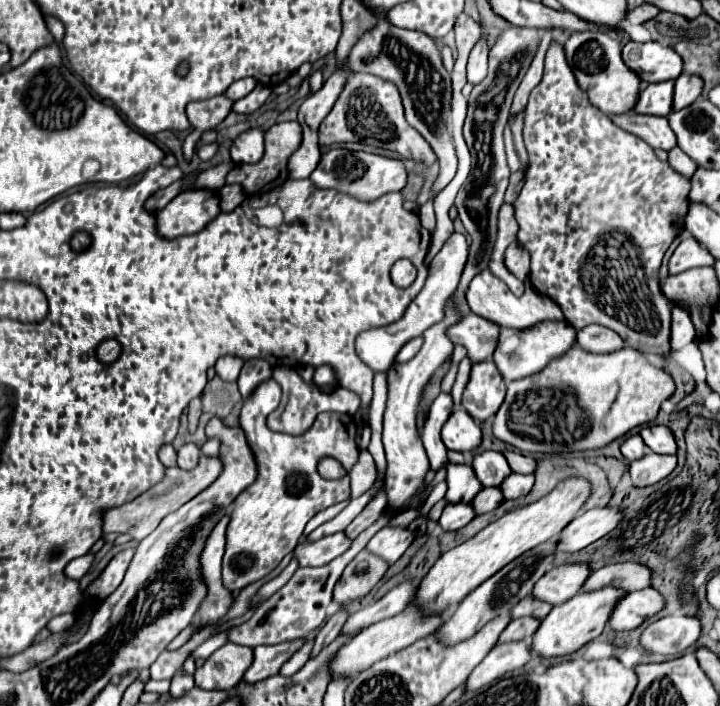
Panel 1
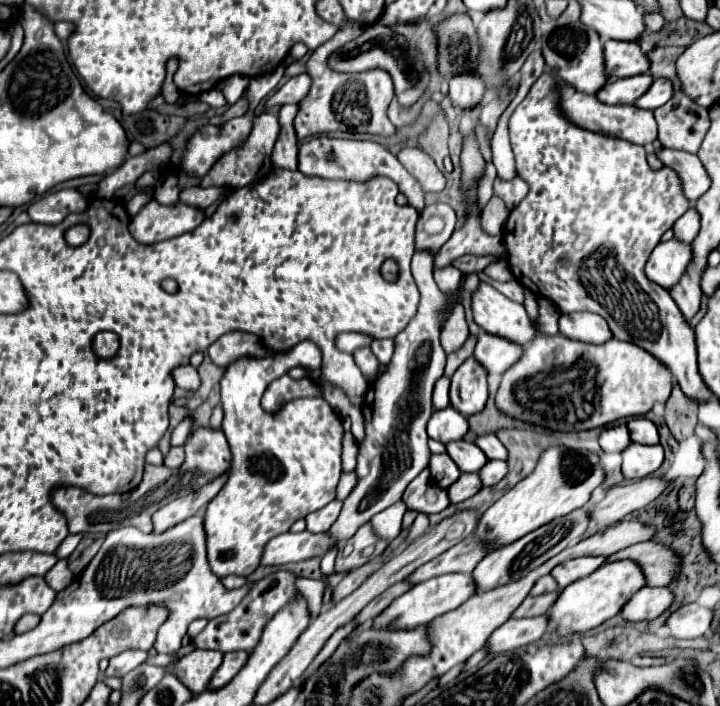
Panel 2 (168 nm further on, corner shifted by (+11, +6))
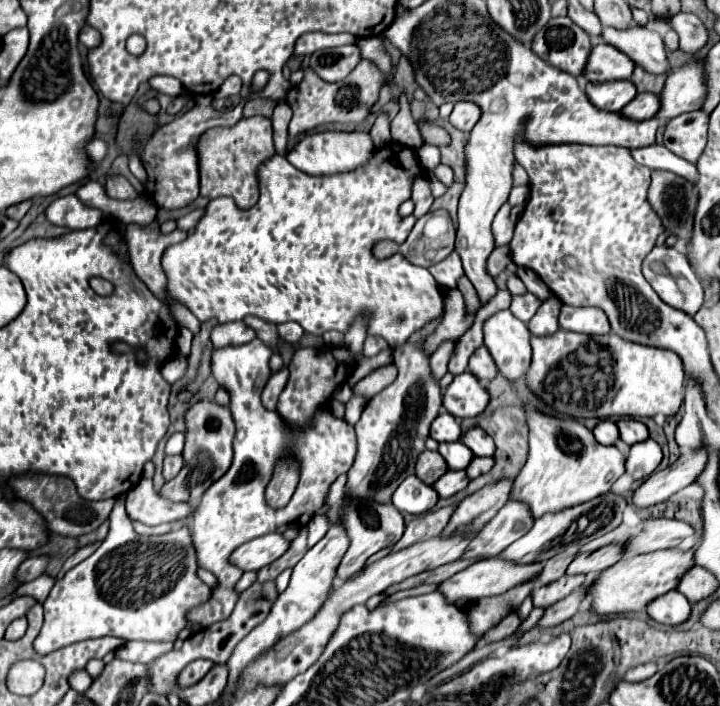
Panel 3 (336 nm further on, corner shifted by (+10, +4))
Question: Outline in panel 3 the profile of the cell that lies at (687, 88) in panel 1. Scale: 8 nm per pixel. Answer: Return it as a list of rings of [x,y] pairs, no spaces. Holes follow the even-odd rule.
[[[639,93],[635,101],[631,101],[625,109],[621,109],[621,113],[629,119],[645,121],[655,117],[659,109],[661,109],[661,97],[657,93]]]

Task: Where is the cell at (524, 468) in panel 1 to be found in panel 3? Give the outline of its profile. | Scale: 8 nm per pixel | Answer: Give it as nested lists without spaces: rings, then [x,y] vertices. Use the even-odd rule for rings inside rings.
[[[473,427],[463,435],[463,443],[477,455],[477,457],[493,457],[495,455],[495,441],[481,429]]]

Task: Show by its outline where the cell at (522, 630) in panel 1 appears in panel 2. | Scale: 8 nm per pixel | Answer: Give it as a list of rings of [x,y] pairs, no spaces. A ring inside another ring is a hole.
[[[560,591],[548,593],[548,595],[540,595],[540,597],[526,597],[524,603],[514,611],[512,617],[520,619],[520,617],[536,617],[548,611],[548,607],[552,607],[552,601],[556,601],[556,595]]]

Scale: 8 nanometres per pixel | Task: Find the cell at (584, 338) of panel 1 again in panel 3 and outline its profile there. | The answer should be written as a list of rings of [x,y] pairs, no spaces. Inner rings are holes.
[[[563,305],[559,327],[565,331],[585,333],[585,335],[607,335],[609,333],[609,321],[601,309],[575,309]]]

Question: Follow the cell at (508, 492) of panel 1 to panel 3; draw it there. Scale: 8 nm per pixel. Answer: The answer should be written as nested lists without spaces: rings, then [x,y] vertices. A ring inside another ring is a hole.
[[[475,457],[473,459],[473,465],[469,465],[469,469],[465,471],[469,475],[469,479],[477,479],[479,475],[483,473],[489,473],[489,469],[493,469],[495,465],[495,459],[485,459],[485,457]]]

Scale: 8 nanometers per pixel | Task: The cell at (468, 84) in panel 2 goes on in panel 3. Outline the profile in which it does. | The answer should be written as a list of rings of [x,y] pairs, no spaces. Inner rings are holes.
[[[457,101],[453,111],[451,111],[451,115],[449,115],[449,121],[459,131],[469,133],[473,129],[473,125],[479,121],[479,117],[481,117],[481,109],[475,103],[471,103],[471,101]]]

